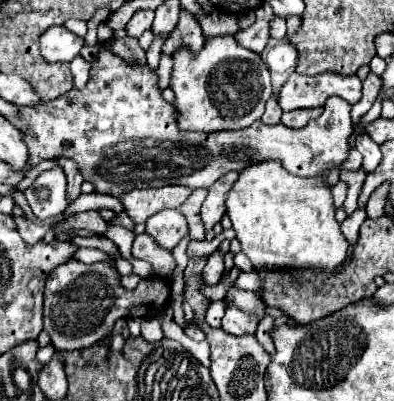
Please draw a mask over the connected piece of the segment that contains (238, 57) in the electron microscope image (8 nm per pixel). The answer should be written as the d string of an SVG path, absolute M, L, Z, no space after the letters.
M234 35L206 37L202 51L186 51L180 47L172 55L174 69L170 87L176 95L180 129L188 131L222 131L244 129L262 117L266 101L272 97L270 71L262 57L236 43Z

